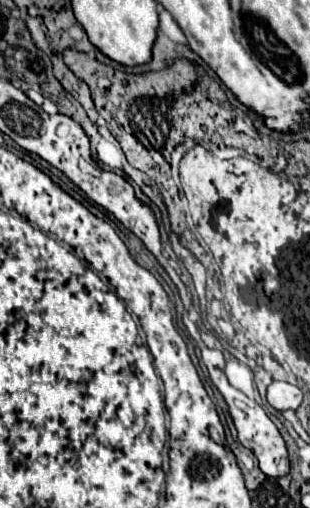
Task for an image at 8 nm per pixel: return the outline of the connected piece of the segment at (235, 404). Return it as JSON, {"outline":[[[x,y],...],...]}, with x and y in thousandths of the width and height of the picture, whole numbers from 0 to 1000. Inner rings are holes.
{"outline":[[[597,610],[597,618],[590,618],[590,634],[597,634],[610,657],[623,661],[623,669],[635,673],[635,681],[648,685],[655,713],[661,713],[661,720],[668,720],[668,728],[674,728],[674,740],[681,740],[694,764],[713,772],[713,780],[726,783],[726,791],[732,791],[732,799],[739,799],[739,815],[745,815],[752,835],[758,835],[758,843],[765,843],[771,870],[777,870],[790,882],[803,882],[803,886],[829,898],[835,921],[842,921],[842,929],[848,929],[855,937],[874,937],[874,941],[926,937],[926,933],[932,933],[932,902],[926,902],[926,882],[919,882],[919,870],[913,870],[913,862],[906,862],[906,854],[900,854],[900,846],[894,846],[894,839],[868,827],[868,819],[855,815],[855,807],[848,807],[823,787],[797,783],[784,772],[771,772],[765,764],[752,764],[752,760],[739,756],[739,748],[732,748],[732,740],[726,740],[726,705],[719,705],[719,697],[713,697],[706,689],[681,689],[681,685],[655,681],[655,673],[648,673],[648,665],[642,665],[635,642],[603,626],[603,610]]]}

